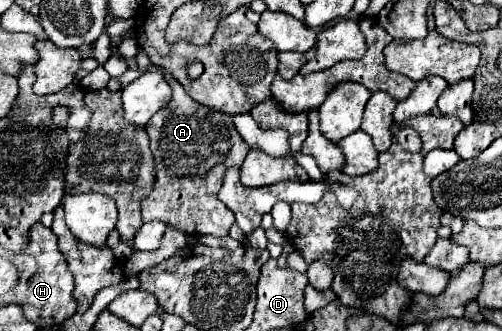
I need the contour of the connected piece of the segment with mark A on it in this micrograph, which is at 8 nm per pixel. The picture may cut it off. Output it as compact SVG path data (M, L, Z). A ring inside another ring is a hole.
M160 67L158 71L162 71L168 85L172 87L172 99L146 123L156 177L152 191L140 201L142 221L160 219L186 231L188 235L228 235L228 229L234 223L234 215L218 201L218 191L222 187L224 173L230 167L240 169L250 147L236 131L232 115L196 103L166 69ZM196 221L200 223L196 225Z

